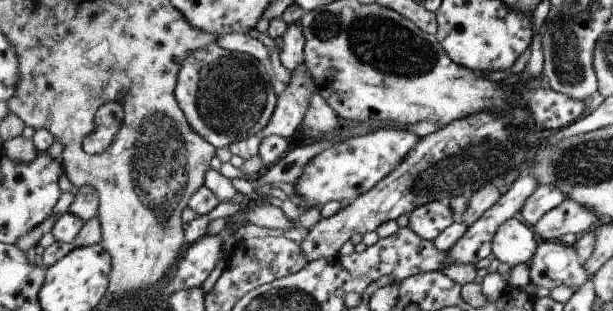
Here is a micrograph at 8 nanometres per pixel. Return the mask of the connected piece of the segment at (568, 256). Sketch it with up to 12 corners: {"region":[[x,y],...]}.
{"region":[[543,240],[530,264],[532,283],[577,293],[590,280],[577,250]]}

